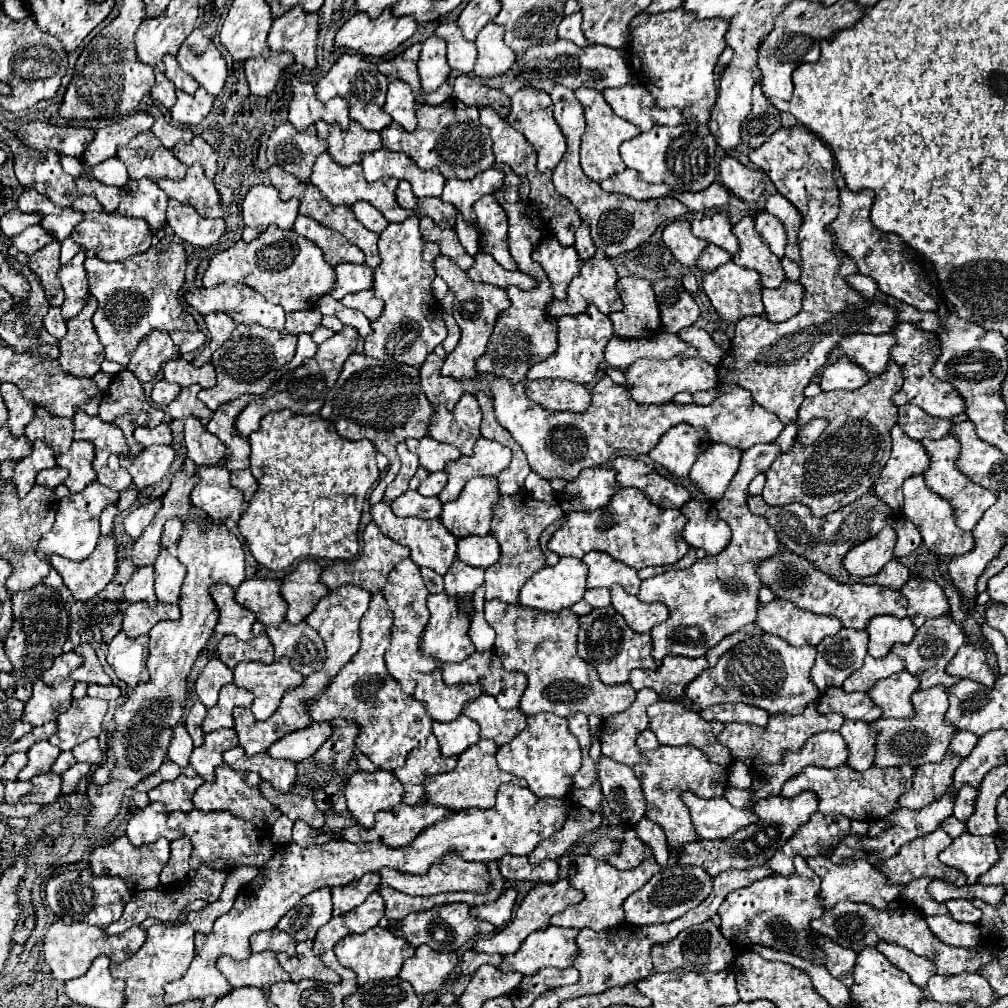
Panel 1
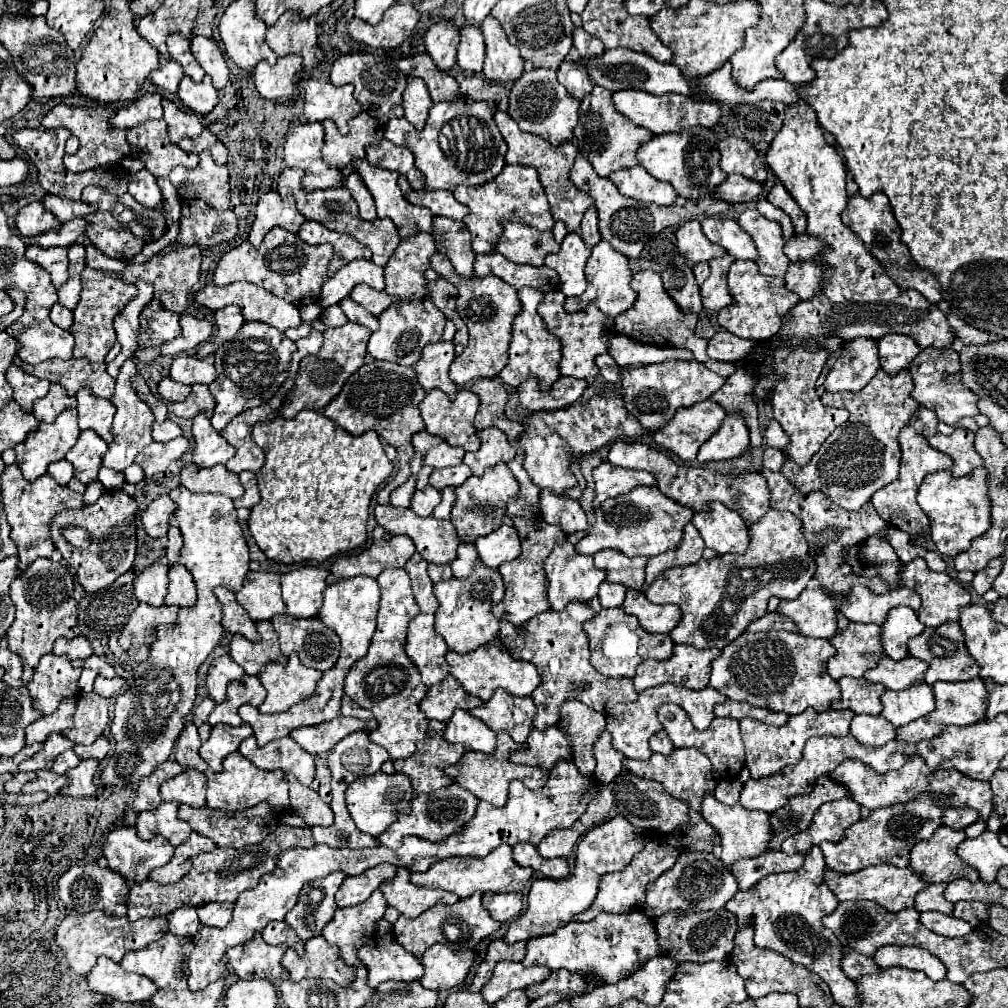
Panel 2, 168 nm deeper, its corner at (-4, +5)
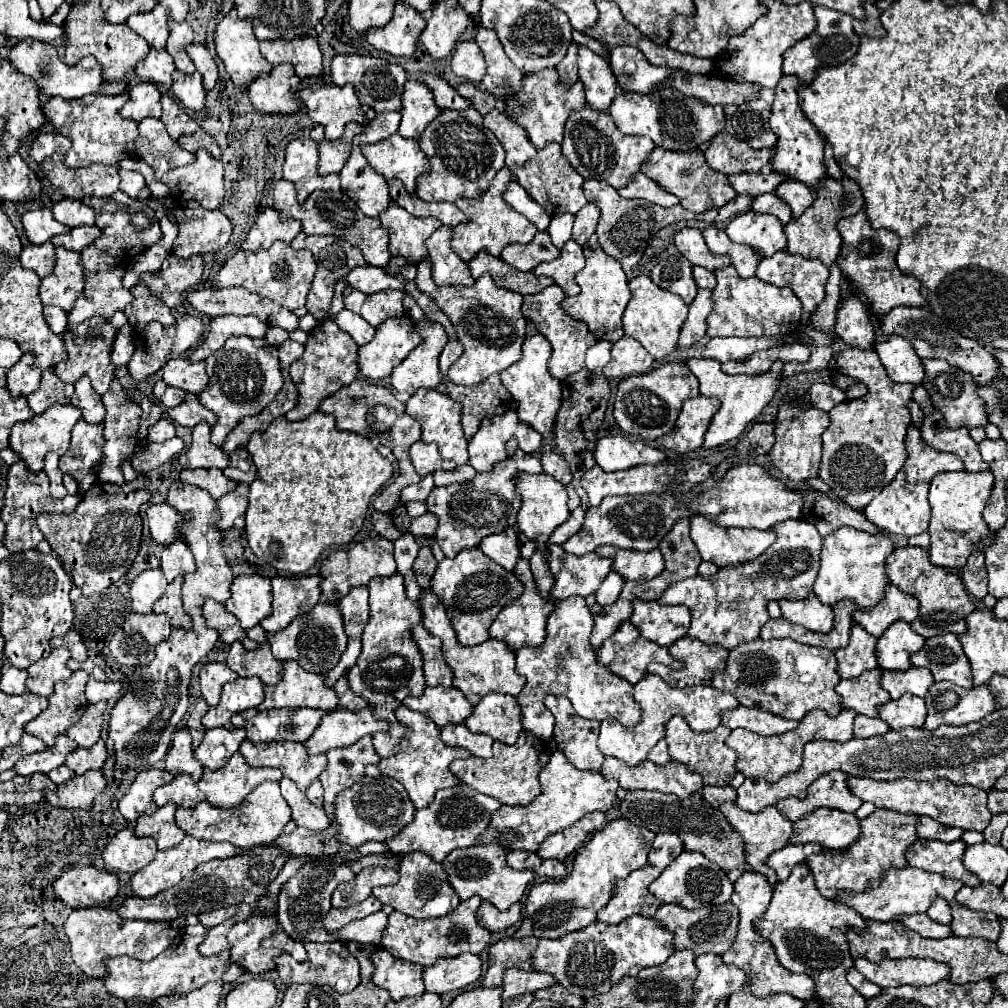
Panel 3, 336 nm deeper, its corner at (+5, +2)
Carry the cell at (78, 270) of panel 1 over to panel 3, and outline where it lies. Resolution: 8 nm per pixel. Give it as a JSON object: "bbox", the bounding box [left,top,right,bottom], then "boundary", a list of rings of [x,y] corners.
{"bbox":[40,247,84,311],"boundary":[[[56,247],[56,265],[52,275],[42,279],[40,301],[70,311],[84,291],[84,265],[80,253]]]}

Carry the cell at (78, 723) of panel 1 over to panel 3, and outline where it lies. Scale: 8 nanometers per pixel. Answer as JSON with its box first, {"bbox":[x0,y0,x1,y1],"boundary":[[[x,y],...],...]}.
{"bbox":[68,701,108,747],"boundary":[[[100,701],[96,705],[90,705],[84,713],[84,717],[68,729],[68,737],[74,739],[80,747],[92,747],[102,733],[102,723],[104,723],[104,711],[108,709],[106,701]]]}

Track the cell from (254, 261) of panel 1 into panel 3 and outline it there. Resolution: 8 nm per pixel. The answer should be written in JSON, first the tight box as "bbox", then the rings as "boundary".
{"bbox":[212,241,316,309],"boundary":[[[276,241],[268,251],[264,253],[252,253],[252,251],[238,251],[232,259],[224,263],[224,267],[218,271],[212,287],[224,289],[224,287],[244,287],[252,293],[264,295],[278,305],[286,309],[296,309],[306,305],[306,295],[312,285],[316,273],[316,261],[312,253],[308,251],[294,251],[288,243]]]}

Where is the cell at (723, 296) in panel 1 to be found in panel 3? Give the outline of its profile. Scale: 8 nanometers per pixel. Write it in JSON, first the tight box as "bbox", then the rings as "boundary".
{"bbox":[708,265,800,337],"boundary":[[[732,265],[716,271],[718,285],[712,291],[714,307],[708,315],[708,337],[768,337],[794,333],[800,323],[800,299],[788,287],[776,287],[758,277],[742,279]]]}

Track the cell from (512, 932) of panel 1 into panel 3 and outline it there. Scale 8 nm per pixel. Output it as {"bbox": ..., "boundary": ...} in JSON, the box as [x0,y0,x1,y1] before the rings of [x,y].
{"bbox":[514,819,654,939],"boundary":[[[616,819],[598,831],[574,857],[572,873],[558,881],[538,883],[530,889],[526,899],[526,915],[514,933],[516,939],[534,935],[538,939],[558,939],[566,933],[580,931],[596,921],[600,909],[608,905],[614,895],[614,881],[628,877],[648,861],[654,833],[634,825],[626,819]]]}

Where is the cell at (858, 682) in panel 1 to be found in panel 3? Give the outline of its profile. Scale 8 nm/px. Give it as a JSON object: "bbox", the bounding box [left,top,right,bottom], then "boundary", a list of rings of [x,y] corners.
{"bbox":[882,667,934,699],"boundary":[[[910,667],[908,671],[882,671],[882,687],[890,693],[892,699],[898,699],[902,693],[912,693],[916,697],[924,697],[928,687],[934,683],[930,669]]]}

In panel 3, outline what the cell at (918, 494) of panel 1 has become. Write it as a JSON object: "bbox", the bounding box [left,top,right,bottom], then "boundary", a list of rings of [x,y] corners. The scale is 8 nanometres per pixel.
{"bbox":[928,471,994,567],"boundary":[[[990,471],[980,473],[938,473],[930,485],[932,519],[928,527],[930,535],[930,561],[942,567],[962,567],[970,553],[984,551],[994,543],[994,533],[988,533],[988,525],[982,519],[982,509],[990,497],[994,475]]]}

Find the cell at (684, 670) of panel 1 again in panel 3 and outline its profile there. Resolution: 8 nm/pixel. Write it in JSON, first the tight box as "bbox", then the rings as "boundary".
{"bbox":[648,637,728,687],"boundary":[[[682,637],[670,649],[674,659],[684,663],[684,669],[672,671],[664,665],[652,663],[648,673],[658,673],[672,687],[688,687],[688,685],[710,685],[714,673],[726,667],[728,649],[722,645],[708,645],[692,637]]]}

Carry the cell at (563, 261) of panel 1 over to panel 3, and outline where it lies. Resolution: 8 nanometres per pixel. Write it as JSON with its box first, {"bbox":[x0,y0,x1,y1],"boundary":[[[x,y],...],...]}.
{"bbox":[534,241,584,295],"boundary":[[[568,241],[560,253],[560,257],[556,261],[550,261],[550,263],[540,263],[534,273],[536,275],[546,275],[546,277],[552,277],[556,285],[562,287],[562,291],[566,295],[578,295],[580,289],[574,281],[576,273],[584,269],[584,253],[582,253],[582,247],[576,243],[576,241]]]}

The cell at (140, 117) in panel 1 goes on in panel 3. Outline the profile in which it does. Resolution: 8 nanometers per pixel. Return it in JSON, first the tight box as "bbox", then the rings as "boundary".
{"bbox":[122,83,160,121],"boundary":[[[138,83],[130,91],[130,101],[122,107],[122,115],[134,121],[142,121],[144,117],[160,117],[160,97],[156,85]]]}

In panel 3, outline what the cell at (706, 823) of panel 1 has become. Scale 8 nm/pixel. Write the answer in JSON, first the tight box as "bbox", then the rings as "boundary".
{"bbox":[720,803,792,889],"boundary":[[[724,803],[724,805],[720,805],[720,811],[728,817],[728,821],[732,823],[732,827],[744,837],[744,843],[746,843],[746,849],[748,849],[746,861],[752,865],[752,869],[754,869],[756,873],[762,873],[762,875],[768,879],[770,887],[774,889],[776,883],[778,883],[778,877],[776,877],[776,873],[766,865],[766,861],[768,861],[770,853],[774,853],[774,851],[778,851],[778,849],[782,849],[782,847],[786,847],[786,845],[790,843],[790,837],[792,837],[792,821],[784,819],[784,817],[778,813],[776,807],[766,807],[766,809],[762,809],[760,813],[750,813],[750,811],[740,809],[736,803]]]}

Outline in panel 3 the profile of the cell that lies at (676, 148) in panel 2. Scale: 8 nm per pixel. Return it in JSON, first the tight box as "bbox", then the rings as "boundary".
{"bbox":[642,149,736,213],"boundary":[[[654,149],[648,157],[648,161],[644,161],[642,171],[654,179],[662,189],[666,189],[668,193],[674,193],[676,197],[680,197],[680,205],[692,213],[704,213],[708,209],[714,207],[722,207],[728,201],[732,201],[736,197],[734,187],[728,181],[728,175],[718,173],[714,169],[710,169],[704,161],[704,153],[694,149],[694,151],[686,151],[686,153],[672,153],[666,149]]]}

